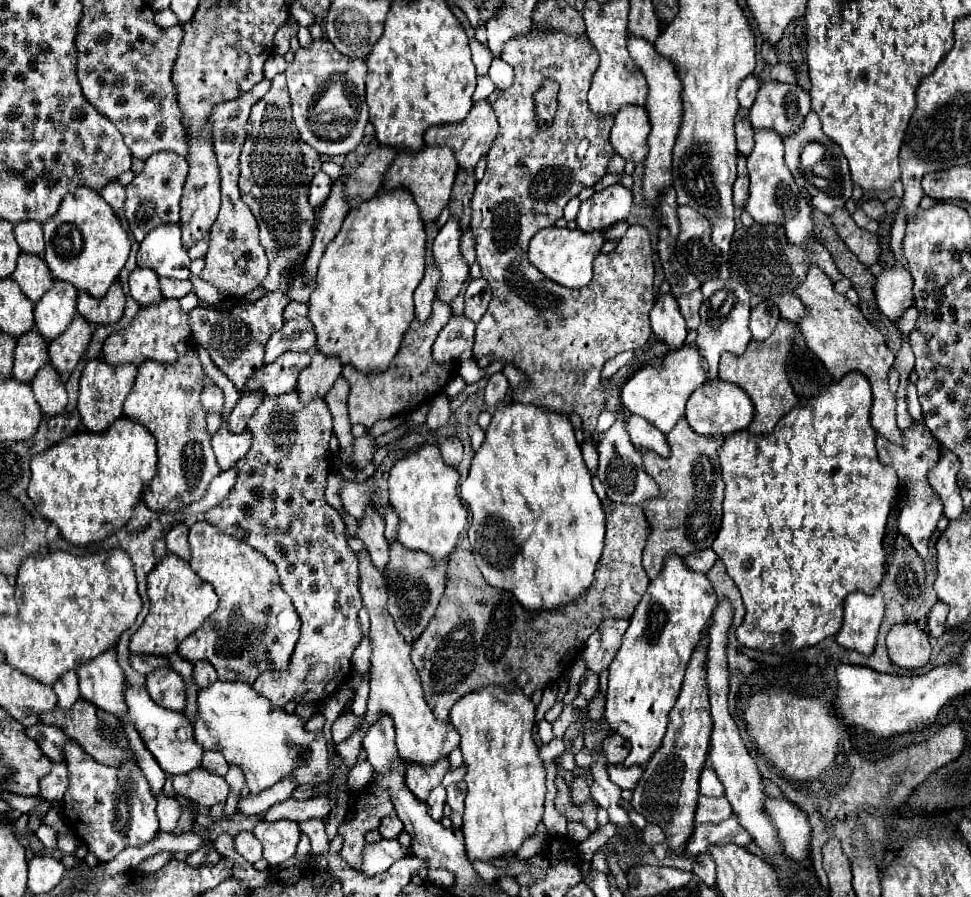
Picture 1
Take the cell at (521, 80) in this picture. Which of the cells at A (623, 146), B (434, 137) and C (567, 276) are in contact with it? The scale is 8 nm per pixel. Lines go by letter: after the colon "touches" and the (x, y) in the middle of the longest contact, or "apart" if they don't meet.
A: touches (609, 134)
B: touches (497, 129)
C: touches (549, 277)

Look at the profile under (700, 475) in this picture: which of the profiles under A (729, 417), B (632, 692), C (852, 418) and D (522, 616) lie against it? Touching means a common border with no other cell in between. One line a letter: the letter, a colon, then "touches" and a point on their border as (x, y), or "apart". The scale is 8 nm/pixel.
A: touches (700, 433)
B: touches (664, 564)
C: touches (723, 491)
D: touches (645, 543)

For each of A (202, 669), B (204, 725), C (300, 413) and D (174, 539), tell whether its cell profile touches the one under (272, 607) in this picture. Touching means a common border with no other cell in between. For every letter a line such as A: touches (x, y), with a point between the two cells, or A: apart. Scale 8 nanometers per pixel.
A: touches (211, 664)
B: touches (235, 681)
C: touches (280, 587)
D: touches (188, 543)

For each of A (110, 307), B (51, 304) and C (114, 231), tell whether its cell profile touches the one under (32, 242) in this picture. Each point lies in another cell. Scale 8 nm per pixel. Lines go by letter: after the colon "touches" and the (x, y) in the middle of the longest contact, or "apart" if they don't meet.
A: apart
B: apart
C: touches (43, 239)

